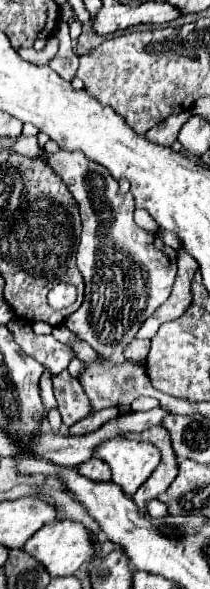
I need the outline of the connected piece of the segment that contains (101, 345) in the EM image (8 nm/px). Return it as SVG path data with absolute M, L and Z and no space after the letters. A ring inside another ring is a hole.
M43 150L37 158L69 188L83 220L77 268L85 278L85 300L63 324L103 358L125 362L125 346L171 294L177 276L177 250L167 248L159 234L149 234L133 222L133 194L127 192L121 196L117 180L105 166L91 162L79 150L57 150L55 154Z

